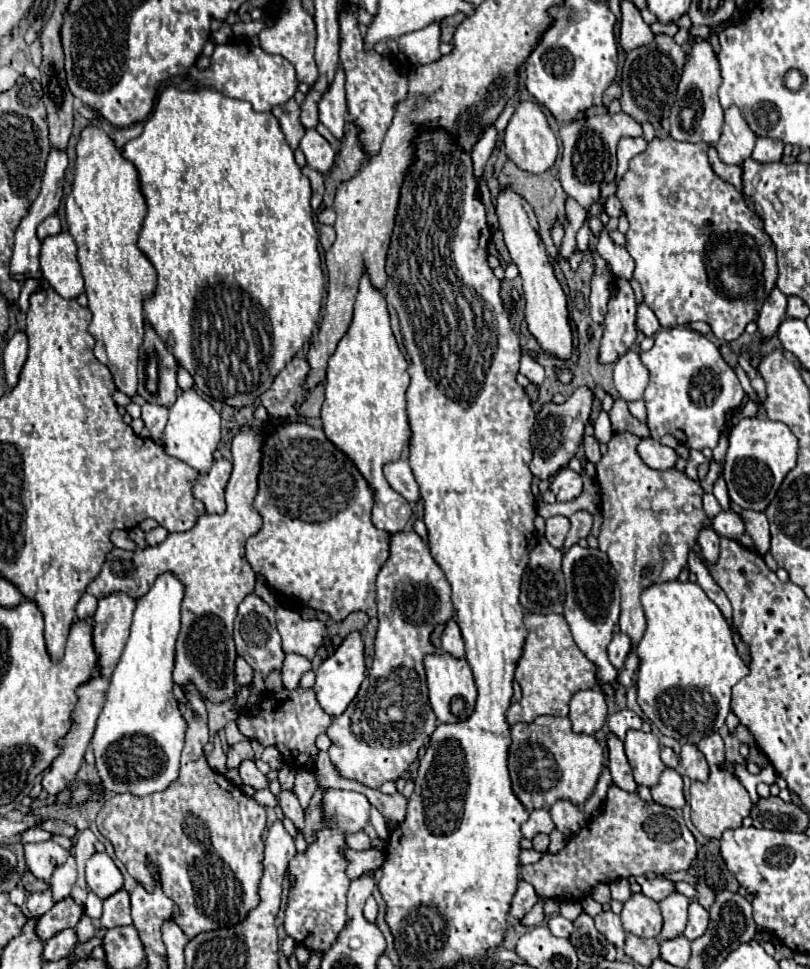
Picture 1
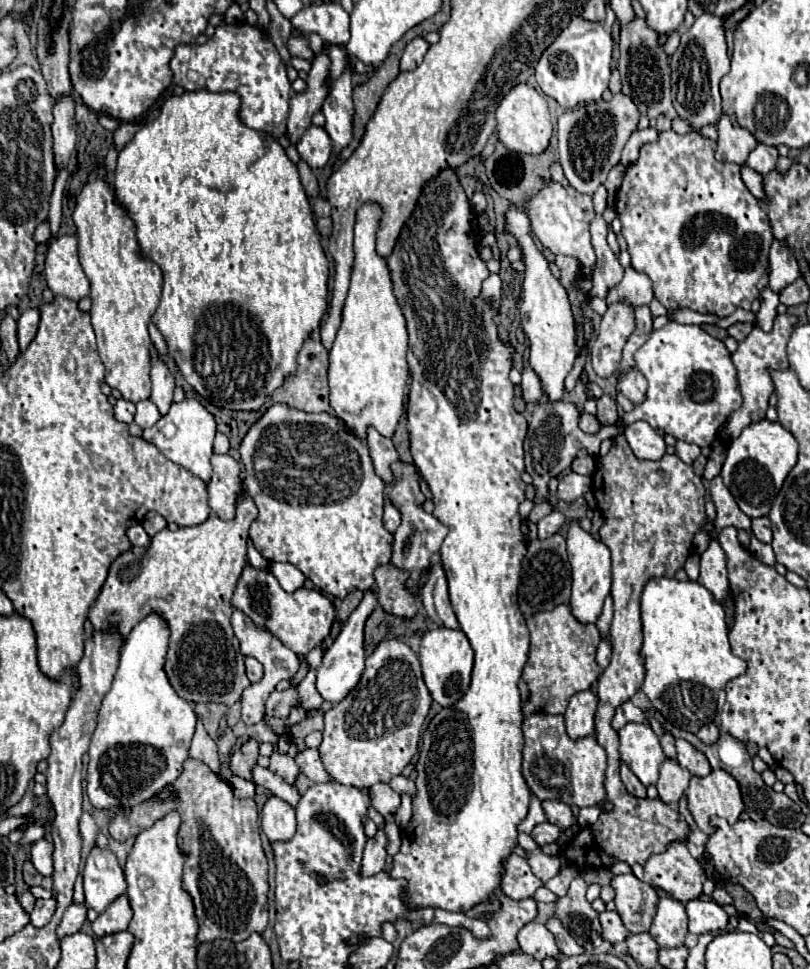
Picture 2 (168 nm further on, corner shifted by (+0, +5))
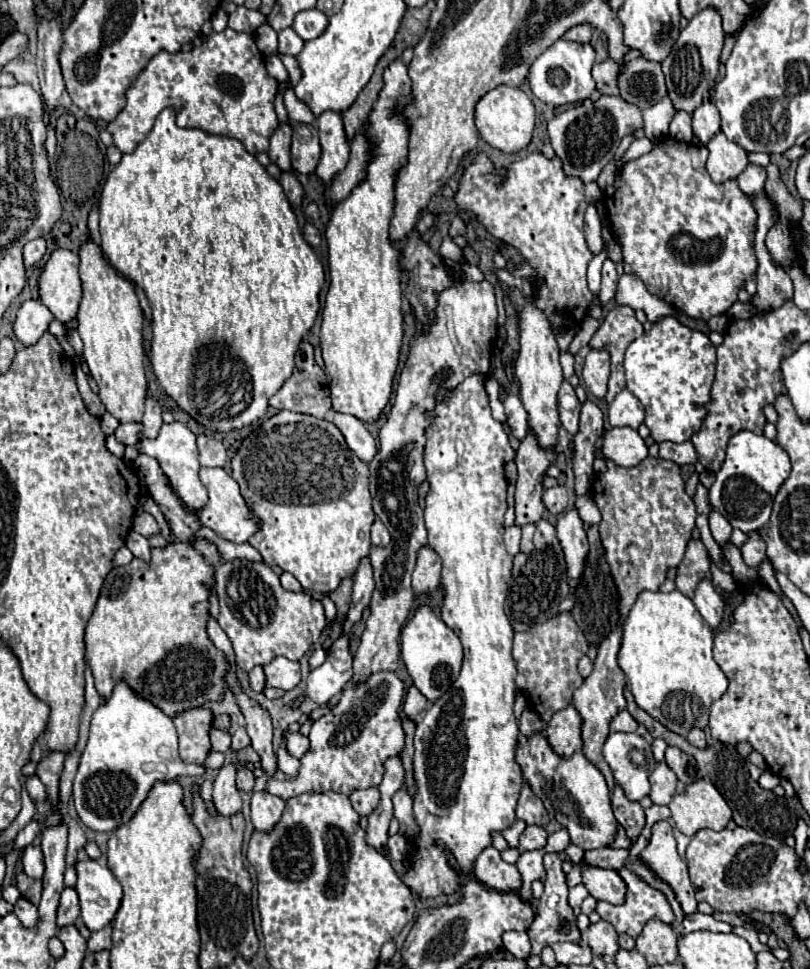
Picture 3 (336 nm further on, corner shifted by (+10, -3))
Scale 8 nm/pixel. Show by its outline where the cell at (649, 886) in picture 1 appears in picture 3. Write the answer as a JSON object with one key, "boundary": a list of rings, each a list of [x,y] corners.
{"boundary":[[[667,820],[655,822],[651,840],[639,858],[659,880],[663,880],[671,886],[671,890],[675,892],[675,898],[679,900],[685,914],[693,914],[697,910],[695,890],[689,882],[687,866],[677,854],[673,828]]]}

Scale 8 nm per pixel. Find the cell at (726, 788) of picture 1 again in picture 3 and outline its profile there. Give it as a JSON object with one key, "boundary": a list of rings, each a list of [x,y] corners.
{"boundary":[[[709,778],[697,780],[693,784],[687,784],[679,794],[669,804],[671,808],[671,818],[675,820],[675,826],[685,834],[685,836],[695,836],[695,832],[709,828],[709,830],[723,830],[727,822],[731,820],[731,810],[725,798],[719,794],[719,790],[709,782]]]}

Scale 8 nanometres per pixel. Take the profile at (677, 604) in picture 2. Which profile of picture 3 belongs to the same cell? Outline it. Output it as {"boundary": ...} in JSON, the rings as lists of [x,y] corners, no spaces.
{"boundary":[[[679,590],[665,592],[641,592],[629,610],[623,624],[623,642],[619,650],[619,666],[629,680],[631,694],[639,708],[661,722],[675,734],[687,736],[691,728],[705,728],[709,722],[709,708],[727,690],[727,676],[713,660],[713,630],[701,618],[693,602]]]}

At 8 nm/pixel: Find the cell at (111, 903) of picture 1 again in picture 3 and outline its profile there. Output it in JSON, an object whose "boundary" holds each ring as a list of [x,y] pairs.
{"boundary":[[[107,924],[105,928],[91,932],[91,938],[87,940],[87,950],[89,952],[99,952],[99,950],[109,950],[111,948],[111,924]]]}

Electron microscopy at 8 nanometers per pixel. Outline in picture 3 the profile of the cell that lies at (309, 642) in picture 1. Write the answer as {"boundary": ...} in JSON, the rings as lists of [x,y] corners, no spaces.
{"boundary":[[[233,560],[233,562],[221,562],[215,570],[215,594],[219,598],[221,614],[219,614],[219,626],[229,636],[233,650],[235,650],[235,662],[239,668],[249,672],[257,664],[267,664],[275,656],[285,656],[293,662],[301,660],[301,656],[319,640],[323,628],[325,628],[325,614],[319,600],[299,592],[283,590],[279,584],[279,576],[265,564],[245,562],[245,560]]]}

